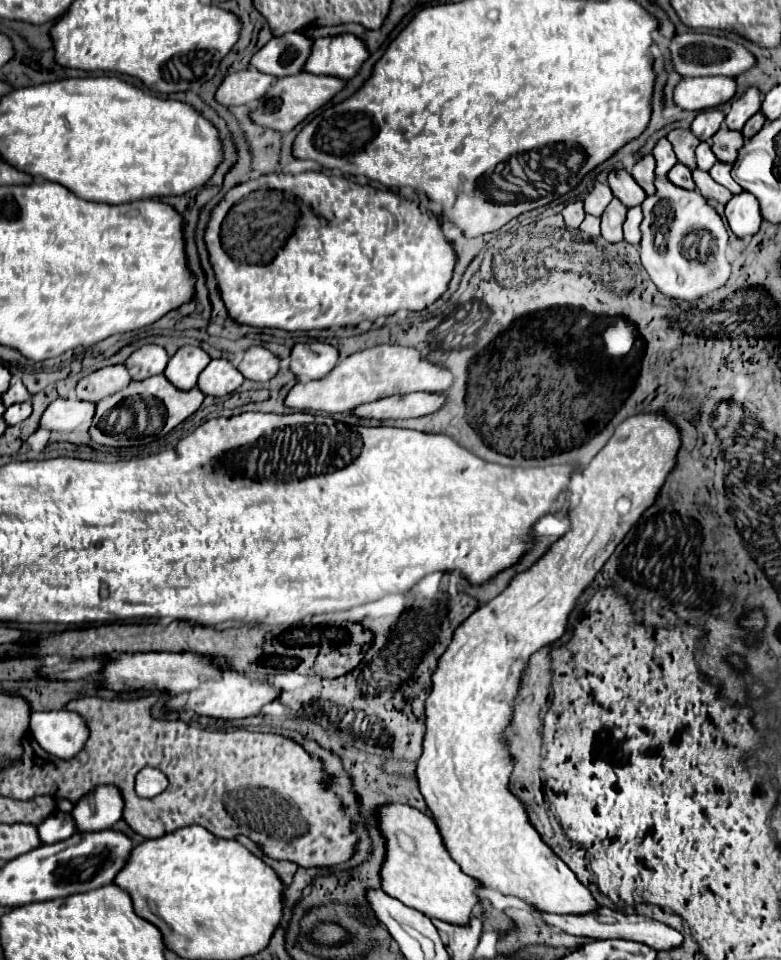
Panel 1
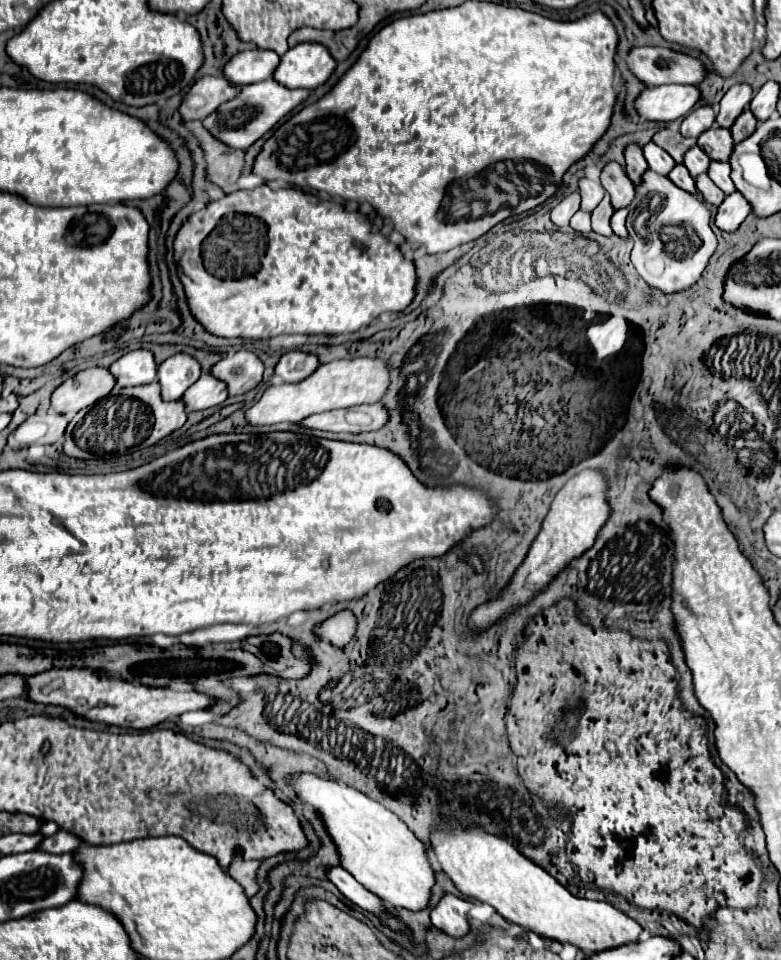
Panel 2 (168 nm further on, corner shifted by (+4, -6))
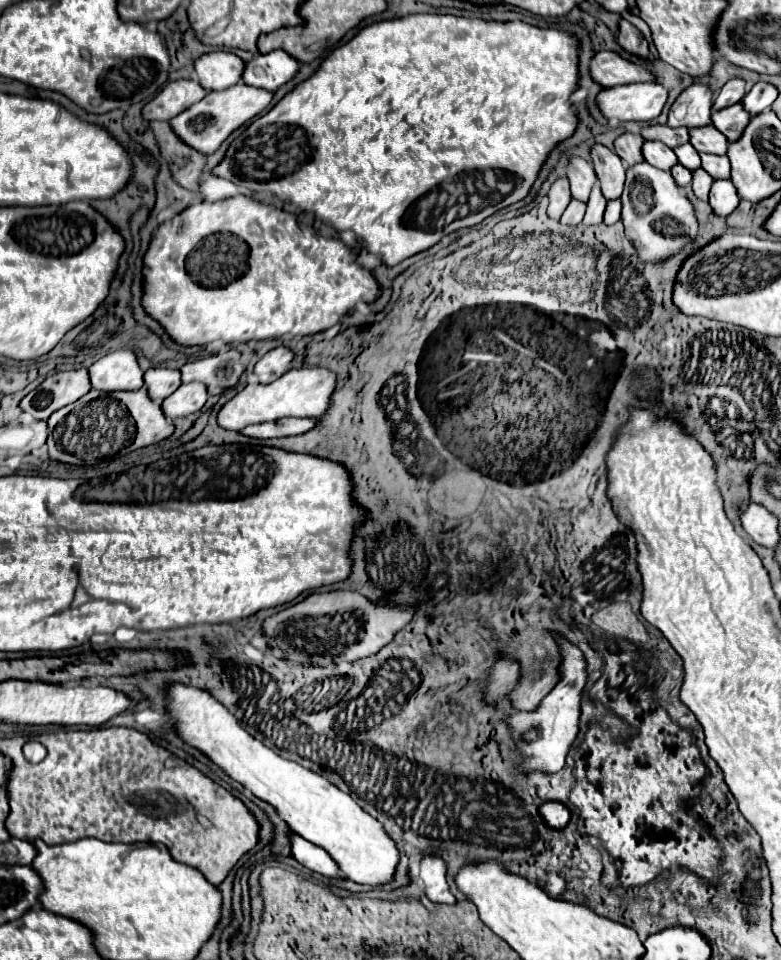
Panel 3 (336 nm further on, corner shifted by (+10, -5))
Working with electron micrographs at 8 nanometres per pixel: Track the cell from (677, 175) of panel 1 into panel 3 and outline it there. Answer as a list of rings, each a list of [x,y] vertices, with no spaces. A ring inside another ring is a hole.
[[[675,164],[675,166],[671,168],[671,174],[673,174],[677,186],[687,186],[687,184],[691,182],[691,172],[689,172],[685,166],[681,166],[681,164]]]

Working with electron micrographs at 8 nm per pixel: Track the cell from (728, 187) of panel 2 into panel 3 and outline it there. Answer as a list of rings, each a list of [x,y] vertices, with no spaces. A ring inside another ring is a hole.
[[[701,154],[701,168],[715,180],[729,178],[731,176],[731,166],[727,156],[711,156],[711,154]]]

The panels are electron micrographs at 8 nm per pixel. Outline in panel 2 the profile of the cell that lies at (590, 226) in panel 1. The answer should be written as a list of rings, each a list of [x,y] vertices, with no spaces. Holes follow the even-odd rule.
[[[579,209],[579,211],[571,217],[571,223],[569,223],[569,225],[571,225],[575,231],[579,231],[579,233],[587,233],[587,231],[591,231],[589,217],[591,217],[591,213],[589,213],[589,211]]]

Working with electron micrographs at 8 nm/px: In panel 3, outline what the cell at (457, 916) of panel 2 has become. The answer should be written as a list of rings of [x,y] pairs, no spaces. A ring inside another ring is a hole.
[[[427,858],[421,862],[419,880],[423,882],[423,892],[431,902],[437,904],[455,904],[455,896],[449,892],[449,884],[445,878],[445,862],[441,858]]]

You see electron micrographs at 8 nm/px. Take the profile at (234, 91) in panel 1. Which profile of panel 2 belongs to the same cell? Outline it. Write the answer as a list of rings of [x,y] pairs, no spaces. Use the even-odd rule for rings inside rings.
[[[199,77],[189,93],[185,93],[181,105],[179,105],[179,115],[183,121],[193,121],[193,119],[203,119],[209,113],[213,113],[221,103],[233,99],[239,89],[231,87],[227,79],[223,77]]]

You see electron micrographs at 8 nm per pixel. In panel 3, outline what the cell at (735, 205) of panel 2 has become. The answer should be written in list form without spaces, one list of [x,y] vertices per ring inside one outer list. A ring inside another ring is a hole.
[[[731,180],[713,182],[713,190],[709,194],[709,204],[717,216],[729,216],[731,212],[735,212],[735,208],[739,206],[739,196],[737,196],[737,190],[731,184]]]

